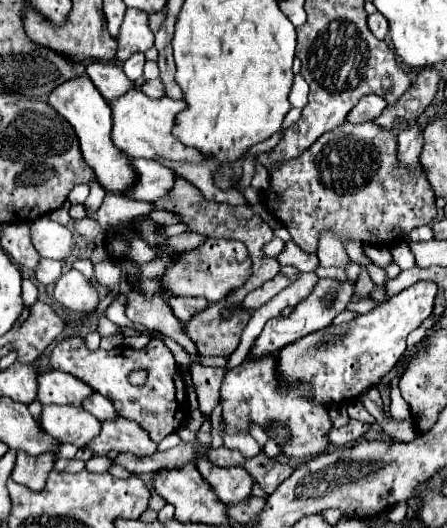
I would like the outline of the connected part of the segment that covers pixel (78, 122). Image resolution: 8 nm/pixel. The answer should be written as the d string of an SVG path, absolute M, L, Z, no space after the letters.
M78 75L60 83L48 97L48 105L52 105L76 131L82 147L82 155L86 163L94 169L96 179L104 189L118 193L124 191L134 181L134 169L130 167L130 159L110 143L110 105L100 95L100 91L92 85L88 75Z

